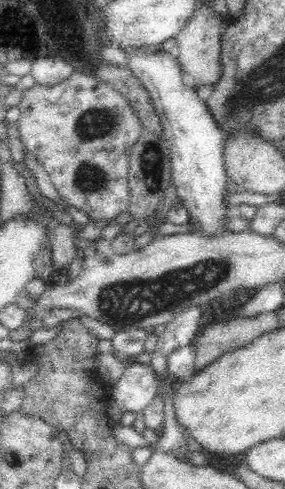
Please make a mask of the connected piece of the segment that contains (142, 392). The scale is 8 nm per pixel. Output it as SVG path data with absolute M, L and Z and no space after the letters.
M129 360L124 374L113 387L112 401L124 412L142 413L159 390L156 374L150 364Z

